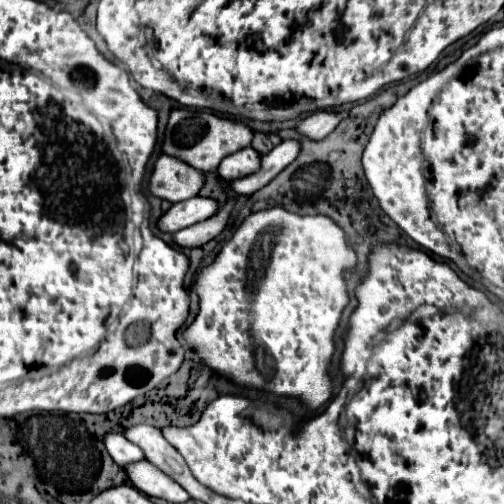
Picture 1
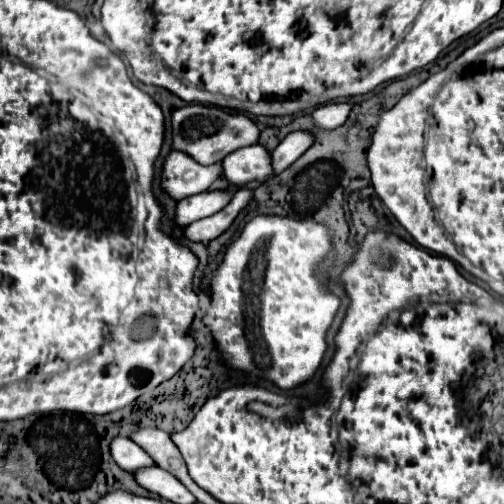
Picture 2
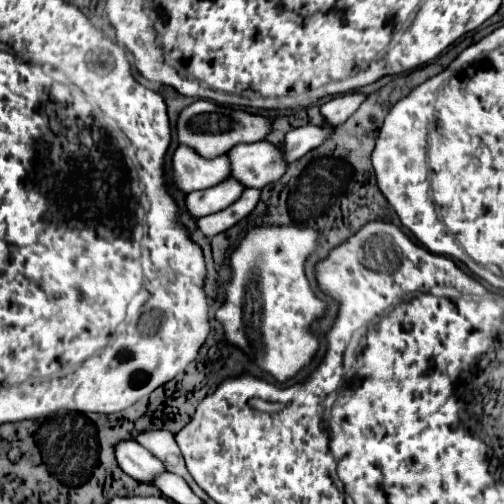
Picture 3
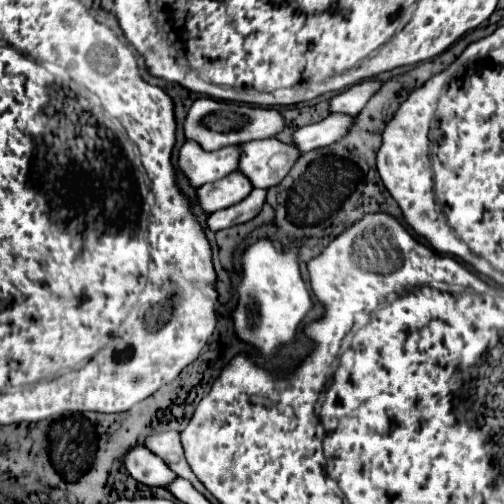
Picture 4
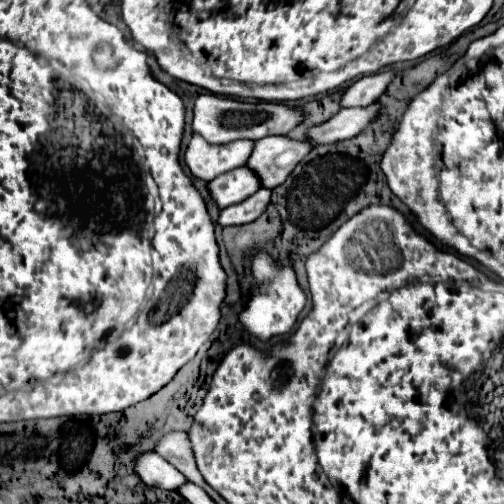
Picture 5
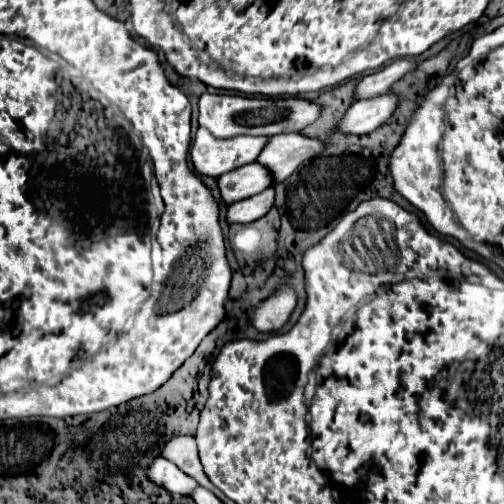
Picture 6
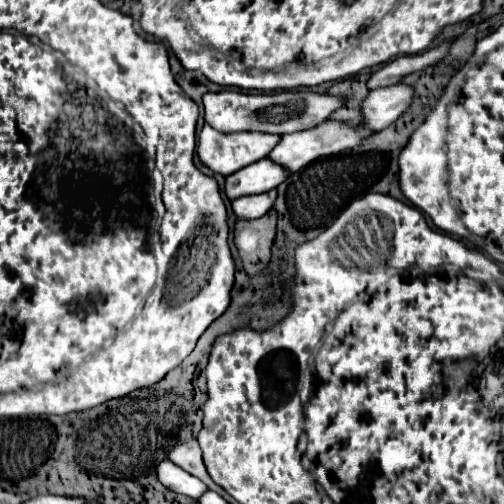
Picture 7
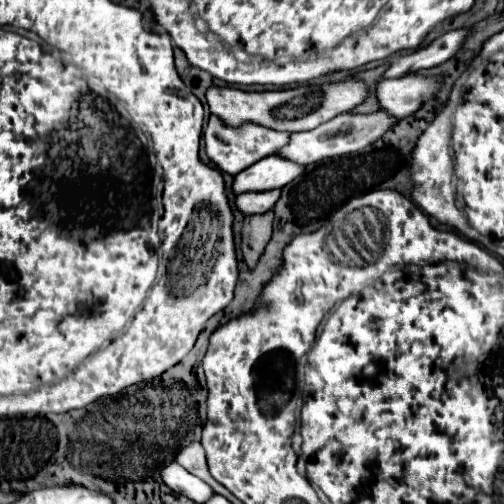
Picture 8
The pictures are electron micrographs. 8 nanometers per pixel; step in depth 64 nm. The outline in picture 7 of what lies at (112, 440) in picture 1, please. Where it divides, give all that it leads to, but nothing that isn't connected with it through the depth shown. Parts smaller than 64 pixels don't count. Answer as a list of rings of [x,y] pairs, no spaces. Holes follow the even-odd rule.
[[[162,460],[156,466],[156,476],[168,490],[172,490],[176,494],[190,496],[190,498],[200,498],[202,492],[208,490],[206,484],[202,484],[196,478],[192,478],[188,472],[184,472],[180,466],[176,466],[170,460]]]

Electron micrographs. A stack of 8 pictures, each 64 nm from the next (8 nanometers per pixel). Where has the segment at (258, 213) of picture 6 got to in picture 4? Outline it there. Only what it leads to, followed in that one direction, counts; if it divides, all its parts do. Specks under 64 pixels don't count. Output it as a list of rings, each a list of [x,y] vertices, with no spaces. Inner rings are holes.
[[[252,190],[242,202],[210,214],[206,218],[206,228],[212,232],[218,232],[218,230],[248,222],[260,212],[264,202],[266,202],[266,190]]]

